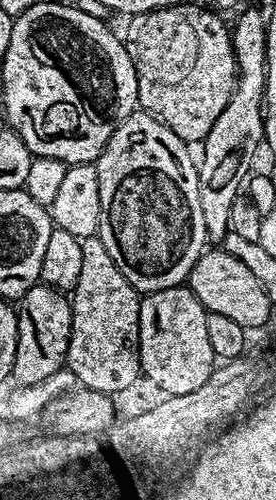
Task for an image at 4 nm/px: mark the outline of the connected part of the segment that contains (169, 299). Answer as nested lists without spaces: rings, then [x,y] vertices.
[[[188,286],[159,290],[141,296],[139,354],[144,379],[162,388],[165,396],[188,394],[203,386],[214,372],[215,357],[207,339],[209,313]]]

